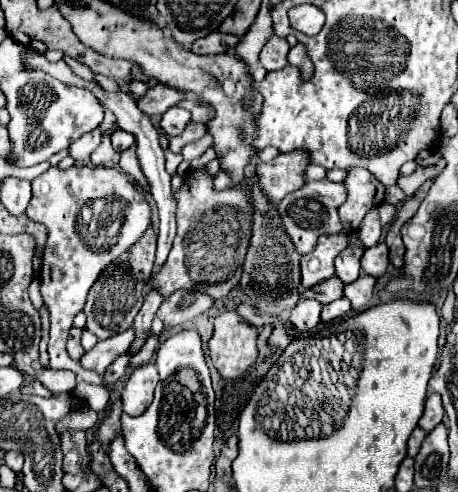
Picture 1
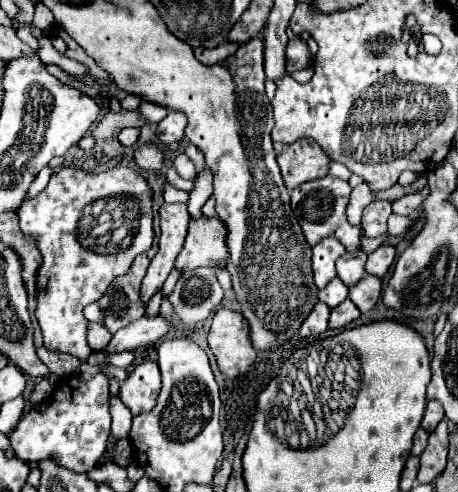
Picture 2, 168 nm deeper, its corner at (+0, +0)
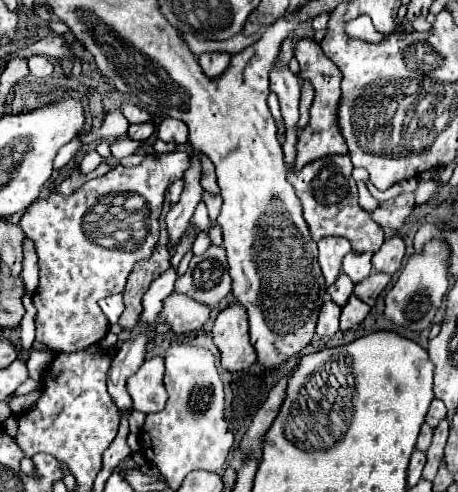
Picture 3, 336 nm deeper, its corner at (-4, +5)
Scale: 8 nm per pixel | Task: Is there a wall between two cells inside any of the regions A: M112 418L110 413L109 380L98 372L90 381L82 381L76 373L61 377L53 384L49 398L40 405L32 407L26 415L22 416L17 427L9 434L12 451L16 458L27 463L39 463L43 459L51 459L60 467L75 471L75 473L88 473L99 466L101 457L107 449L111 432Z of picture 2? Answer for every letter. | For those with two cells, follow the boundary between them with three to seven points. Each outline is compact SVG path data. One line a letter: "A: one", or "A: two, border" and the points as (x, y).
A: one

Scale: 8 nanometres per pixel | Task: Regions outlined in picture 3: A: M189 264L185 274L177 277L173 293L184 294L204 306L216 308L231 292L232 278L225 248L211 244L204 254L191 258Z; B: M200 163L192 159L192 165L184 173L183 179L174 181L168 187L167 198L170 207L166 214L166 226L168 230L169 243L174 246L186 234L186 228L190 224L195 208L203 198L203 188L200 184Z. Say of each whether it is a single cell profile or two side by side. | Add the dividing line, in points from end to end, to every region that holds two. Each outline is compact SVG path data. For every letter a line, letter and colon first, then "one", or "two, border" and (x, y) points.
A: one
B: two, border (183, 179), (184, 186), (179, 198), (170, 204)

